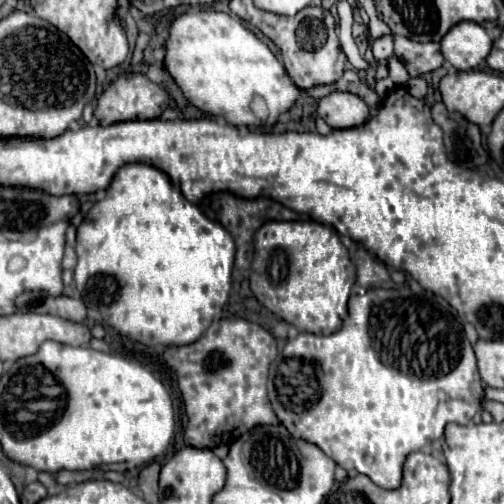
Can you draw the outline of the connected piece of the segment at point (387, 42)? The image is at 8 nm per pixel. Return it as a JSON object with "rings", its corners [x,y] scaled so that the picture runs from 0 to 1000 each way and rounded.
{"rings":[[[762,71],[754,79],[742,79],[738,87],[738,103],[742,103],[742,115],[750,127],[758,131],[770,131],[770,119],[778,115],[778,75],[774,71]]]}

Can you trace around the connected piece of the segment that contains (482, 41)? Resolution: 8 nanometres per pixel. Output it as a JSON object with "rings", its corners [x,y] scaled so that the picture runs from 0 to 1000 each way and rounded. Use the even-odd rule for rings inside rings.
{"rings":[[[913,44],[881,79],[873,79],[873,99],[885,123],[905,139],[933,139],[956,127],[976,95],[976,79],[964,60],[944,44]]]}

